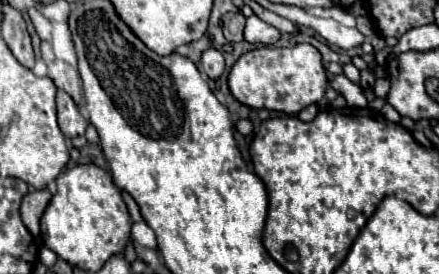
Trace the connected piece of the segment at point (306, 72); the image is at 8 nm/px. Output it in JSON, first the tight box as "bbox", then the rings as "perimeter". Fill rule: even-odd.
{"bbox":[228,44,328,114],"perimeter":[[[298,44],[290,48],[254,48],[238,58],[228,76],[228,88],[240,104],[284,114],[298,114],[306,106],[318,104],[324,98],[326,86],[328,78],[320,52],[310,44]]]}

